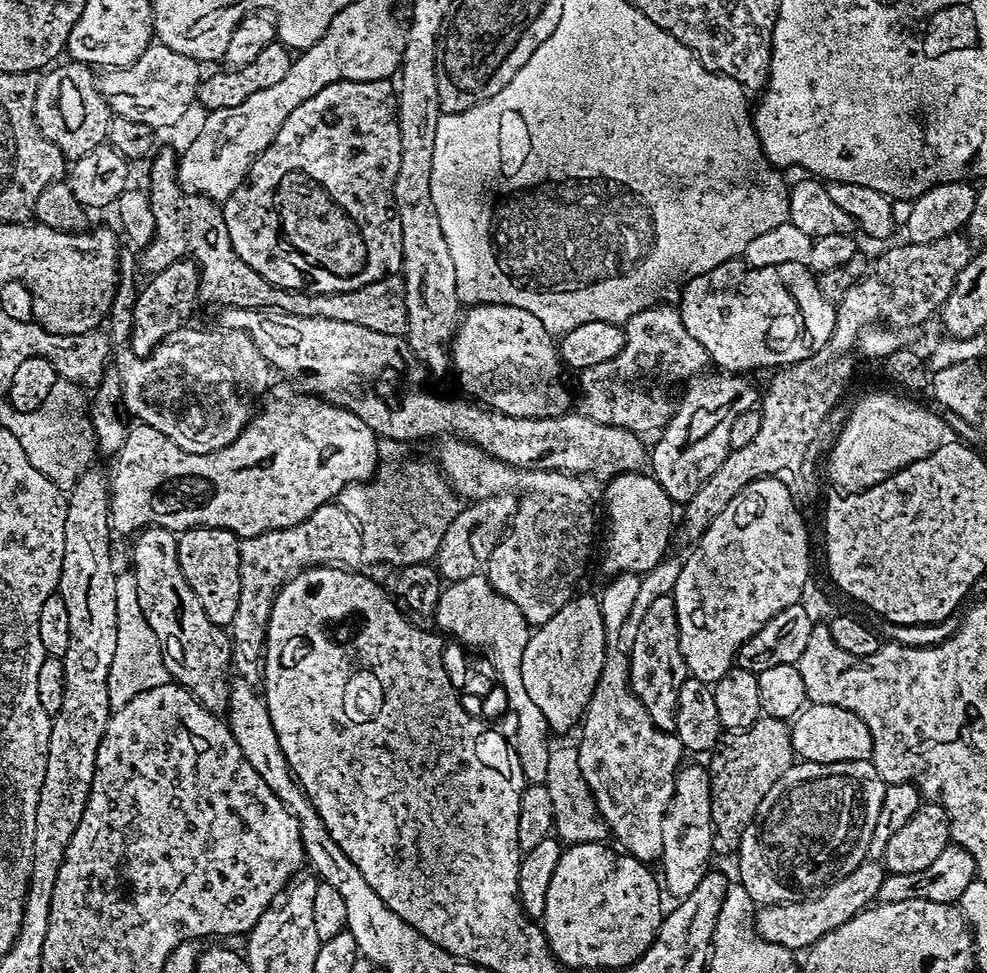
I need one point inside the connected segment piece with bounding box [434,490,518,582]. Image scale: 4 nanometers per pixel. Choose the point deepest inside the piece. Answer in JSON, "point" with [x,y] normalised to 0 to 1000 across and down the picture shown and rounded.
{"point":[475,556]}

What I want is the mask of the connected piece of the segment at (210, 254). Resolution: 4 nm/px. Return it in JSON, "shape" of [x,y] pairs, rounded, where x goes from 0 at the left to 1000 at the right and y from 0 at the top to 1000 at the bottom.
{"shape":[[[166,152],[153,161],[154,193],[149,194],[154,210],[156,240],[154,247],[141,260],[142,271],[157,282],[168,277],[181,267],[193,266],[203,276],[202,307],[218,314],[233,317],[274,317],[285,321],[300,321],[304,325],[329,325],[342,331],[359,331],[359,335],[371,335],[371,339],[383,339],[383,343],[409,345],[413,339],[413,320],[409,301],[409,285],[394,282],[383,290],[375,290],[363,298],[351,298],[342,302],[328,300],[297,300],[295,296],[279,296],[265,282],[253,277],[237,257],[233,240],[229,236],[224,211],[212,201],[188,197],[180,184],[180,160]]]}

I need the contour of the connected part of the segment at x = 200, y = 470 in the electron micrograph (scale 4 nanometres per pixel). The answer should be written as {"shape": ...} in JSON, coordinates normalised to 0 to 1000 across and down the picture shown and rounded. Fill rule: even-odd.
{"shape":[[[277,394],[273,398],[262,412],[261,422],[248,435],[247,439],[243,441],[243,445],[229,459],[209,467],[182,465],[181,467],[174,467],[178,469],[166,469],[166,459],[168,460],[166,447],[160,442],[156,442],[156,438],[148,438],[141,434],[135,435],[135,440],[133,437],[126,449],[126,460],[130,462],[123,462],[118,466],[116,470],[118,478],[114,479],[113,485],[111,484],[111,538],[114,548],[119,552],[130,550],[130,552],[133,552],[141,547],[143,543],[155,542],[185,545],[205,542],[228,543],[236,547],[241,553],[260,551],[267,546],[282,546],[290,542],[298,542],[314,531],[315,526],[320,522],[332,515],[339,515],[350,497],[375,493],[382,488],[382,483],[385,479],[383,467],[384,449],[375,442],[375,438],[371,438],[371,434],[367,434],[367,430],[363,430],[363,425],[359,425],[350,419],[344,419],[341,415],[335,415],[334,412],[328,411],[325,407],[317,407],[316,404],[307,402],[295,394],[287,394]],[[132,460],[146,460],[146,469],[141,469],[138,465],[130,465]]]}

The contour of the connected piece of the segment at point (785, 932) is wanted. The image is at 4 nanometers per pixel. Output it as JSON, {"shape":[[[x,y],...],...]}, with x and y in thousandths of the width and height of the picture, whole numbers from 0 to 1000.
{"shape":[[[891,883],[874,884],[868,892],[861,894],[857,902],[842,909],[830,919],[824,919],[814,925],[799,925],[797,929],[775,929],[764,941],[764,958],[770,965],[803,976],[818,976],[829,964],[833,964],[841,956],[861,948],[876,933],[888,925],[890,915],[894,915],[894,906],[898,893]]]}

